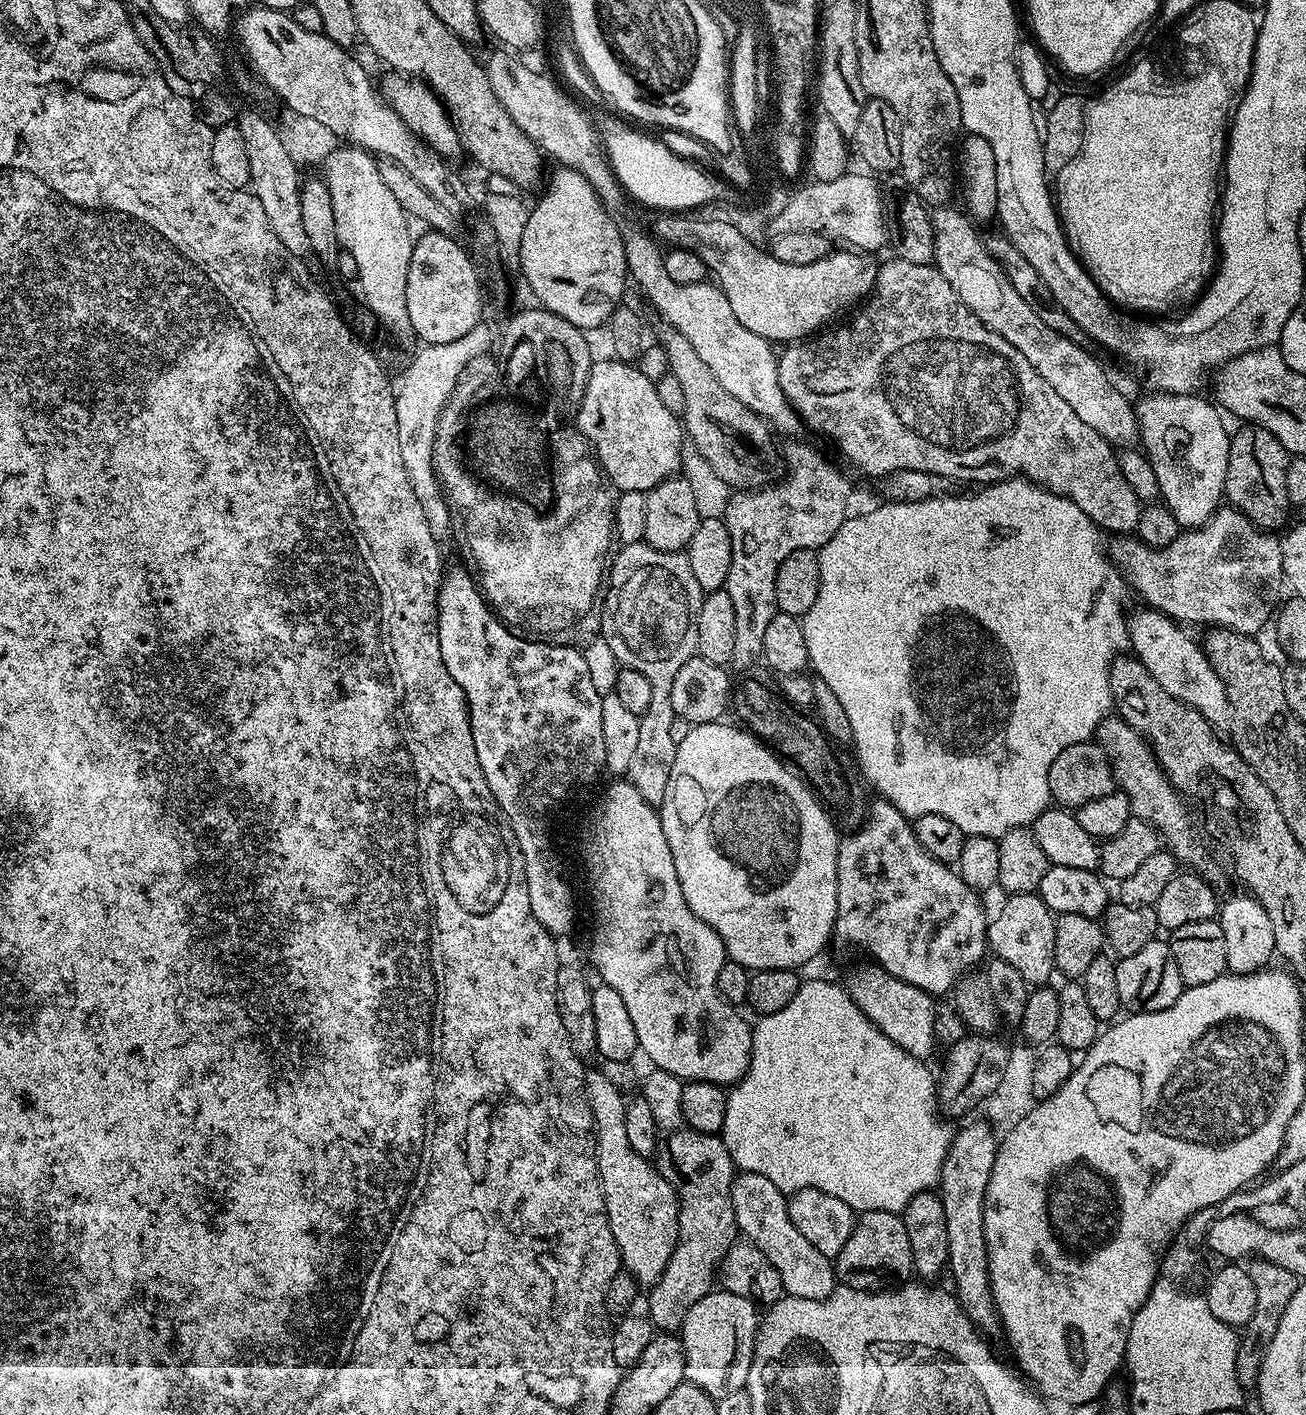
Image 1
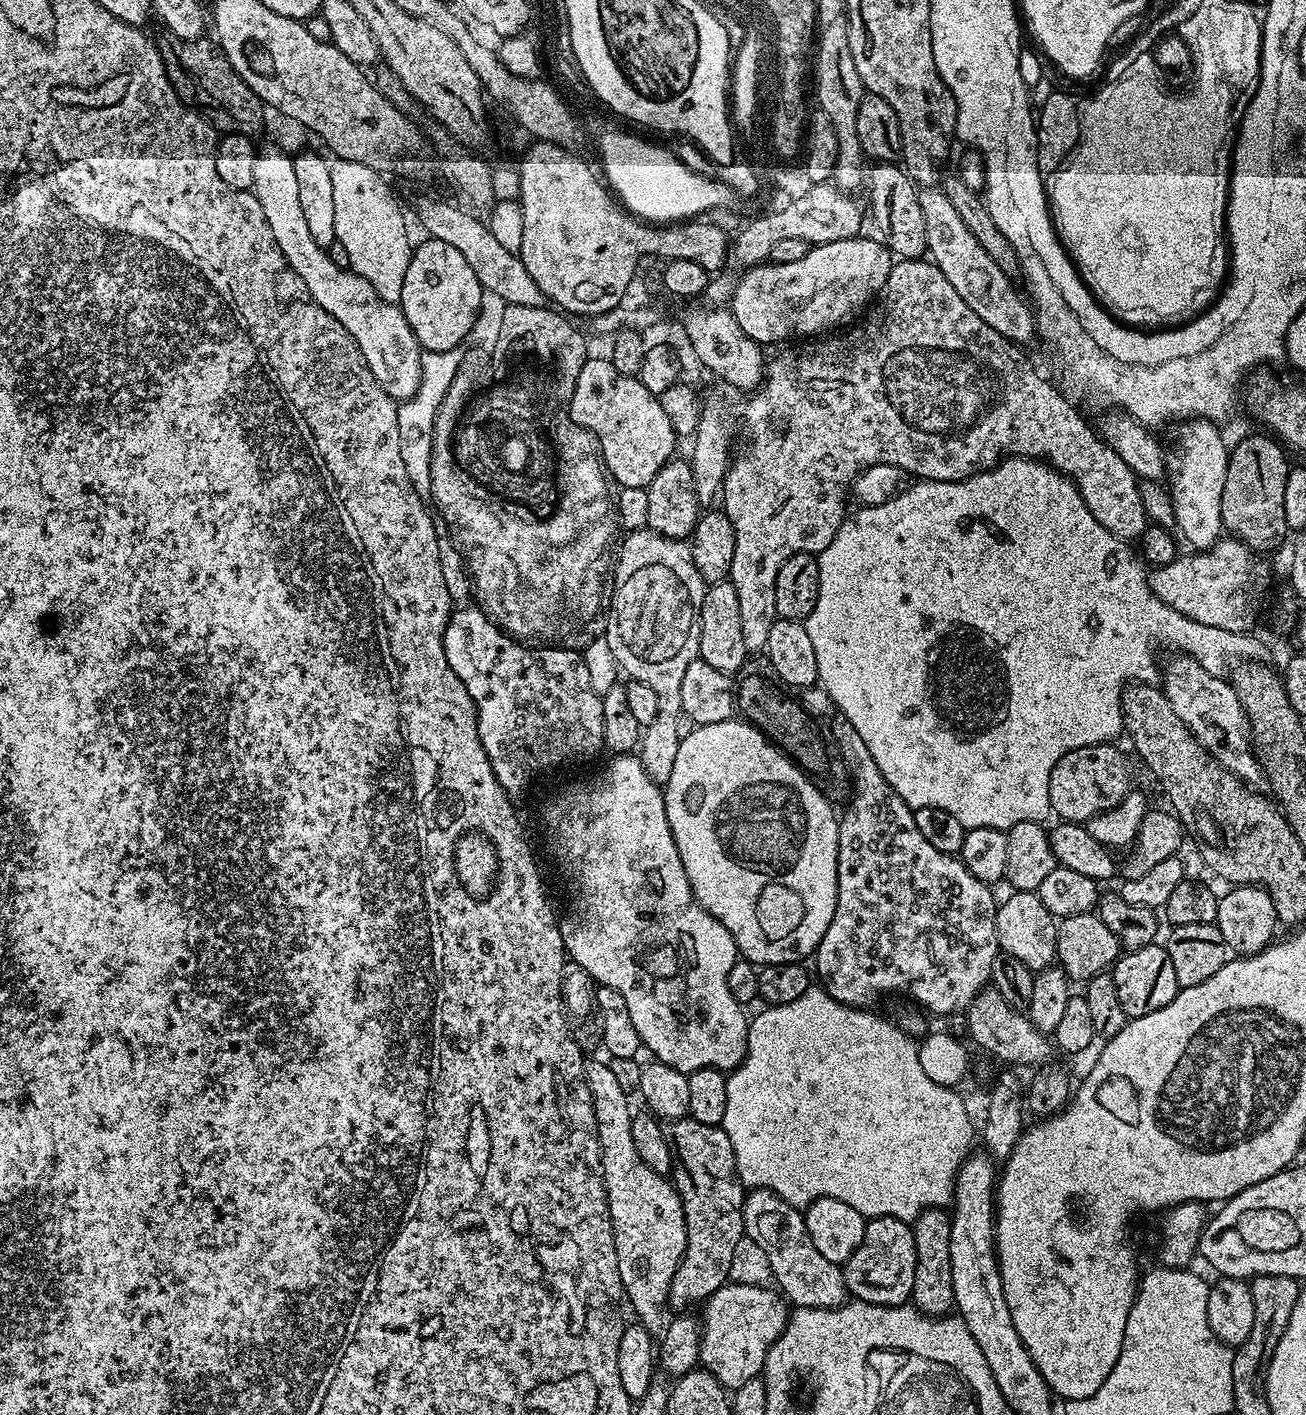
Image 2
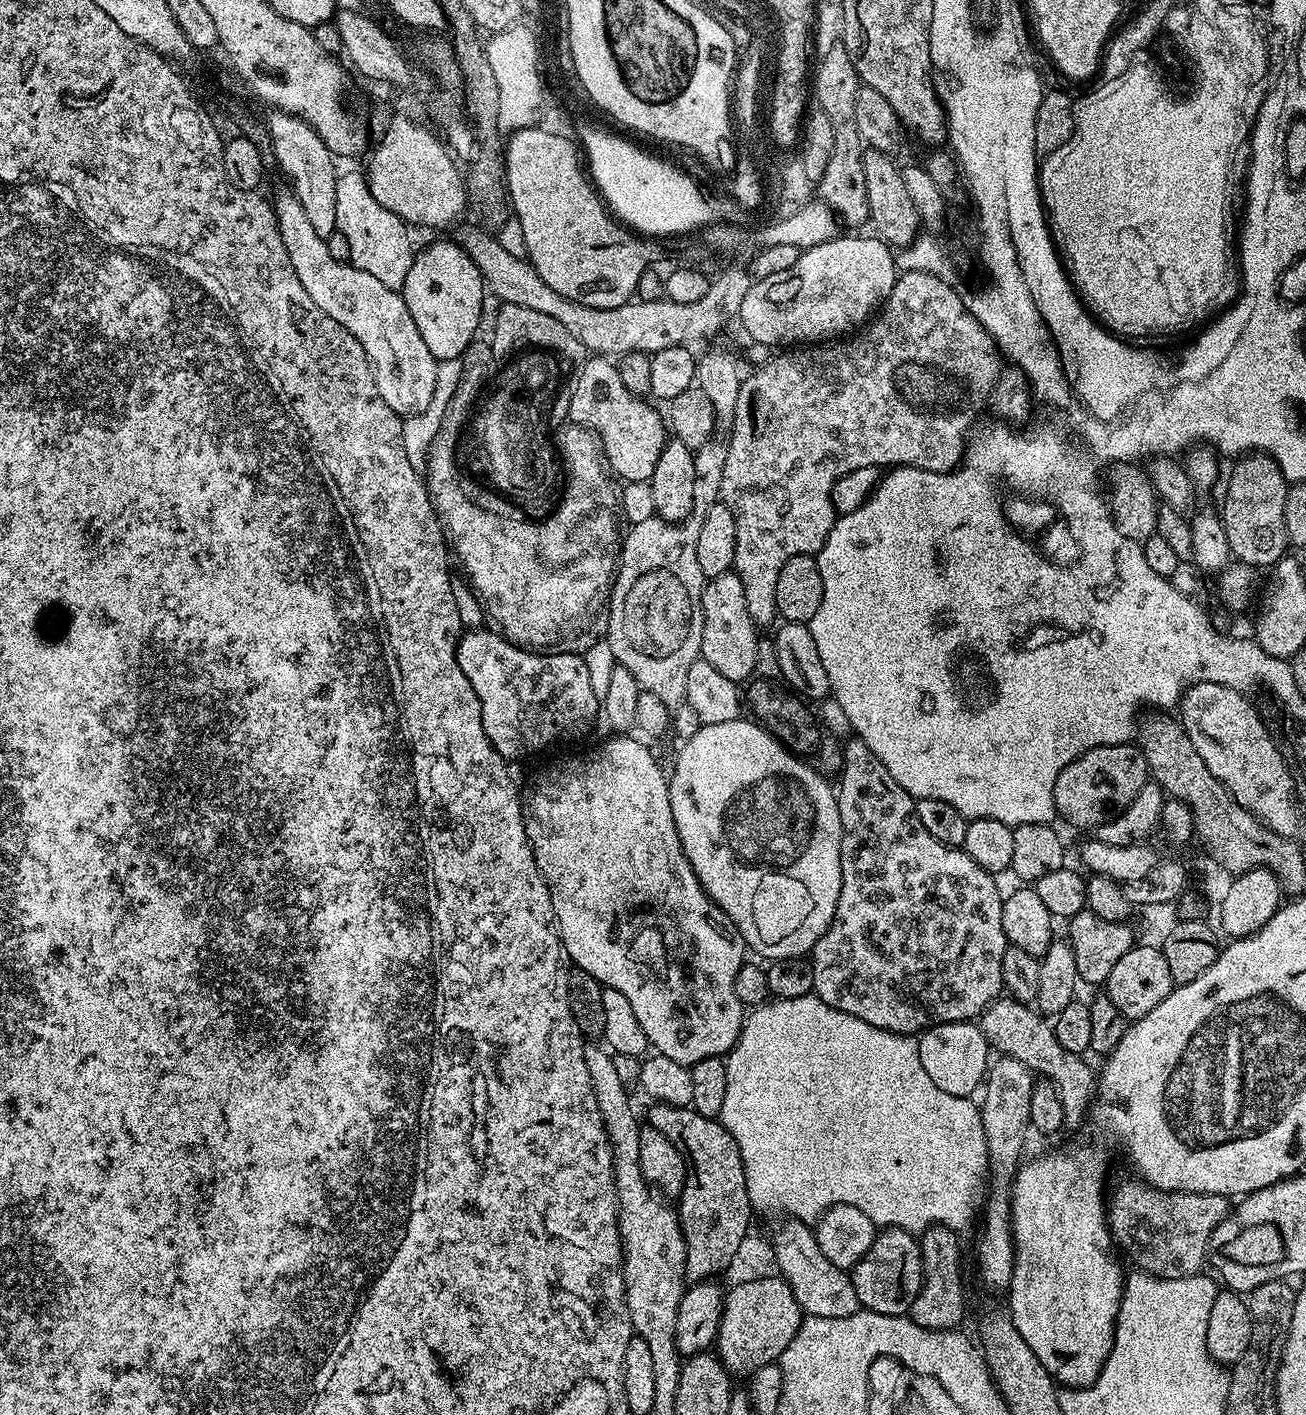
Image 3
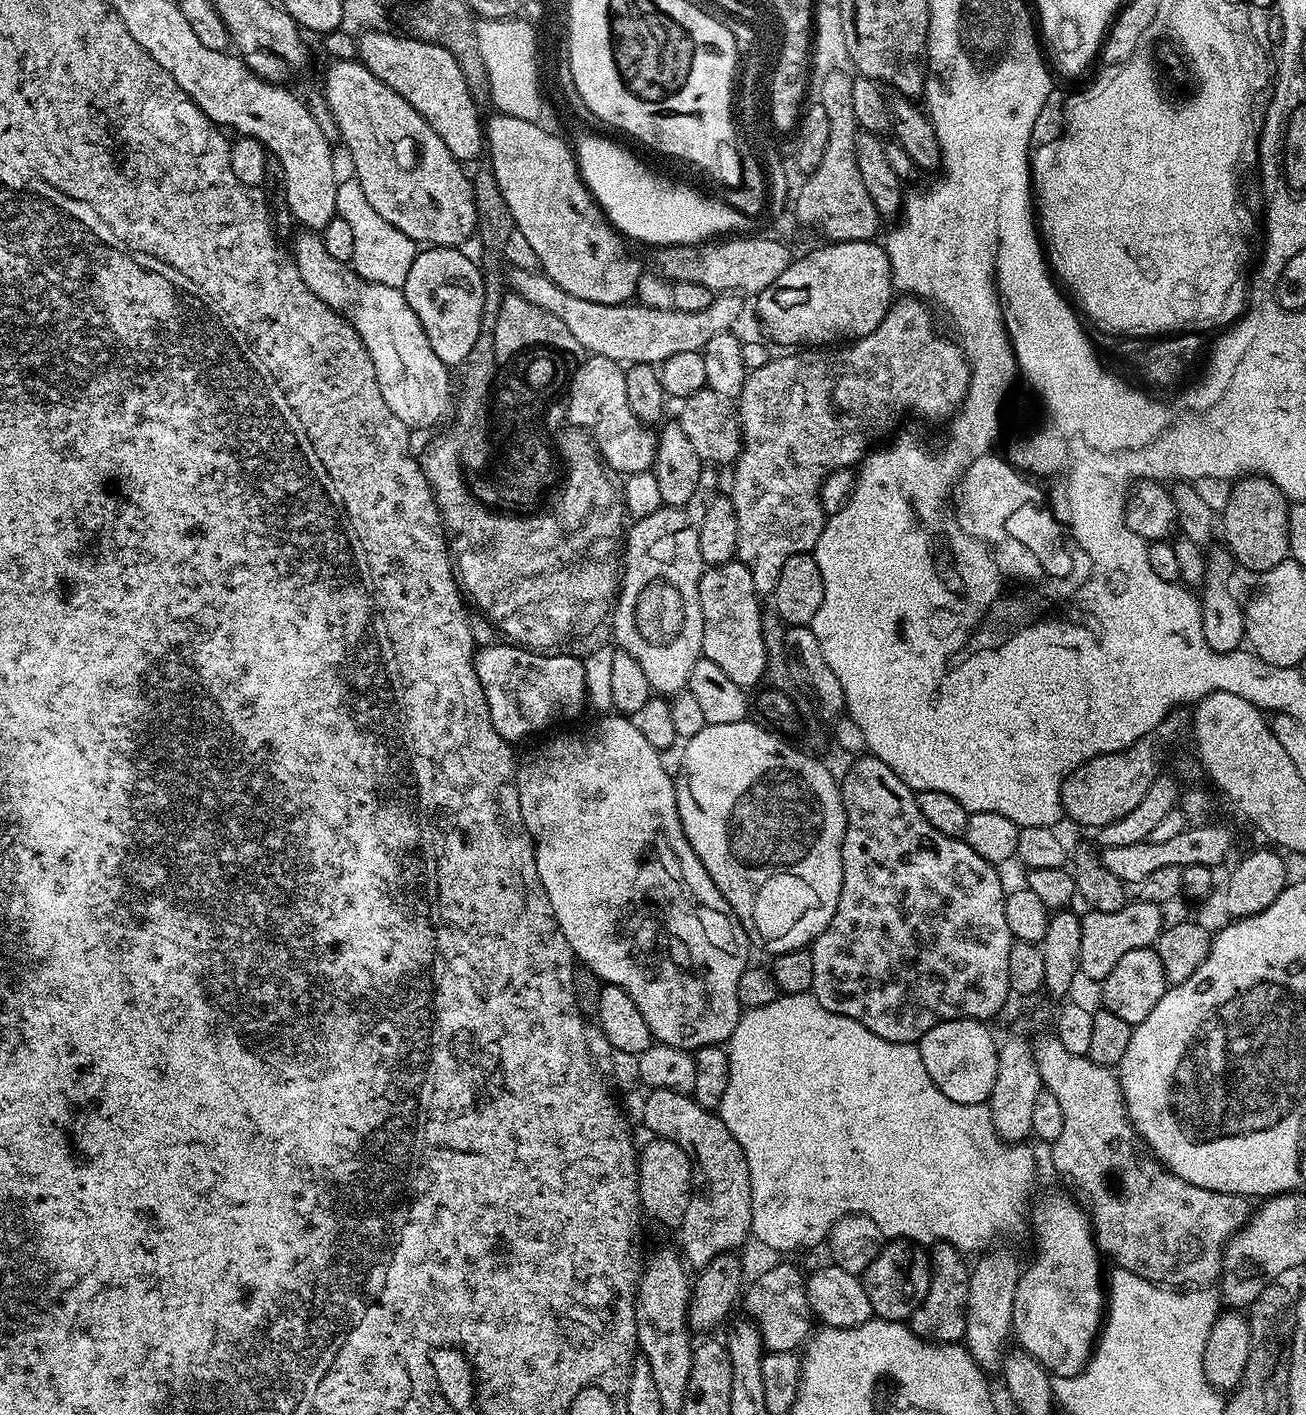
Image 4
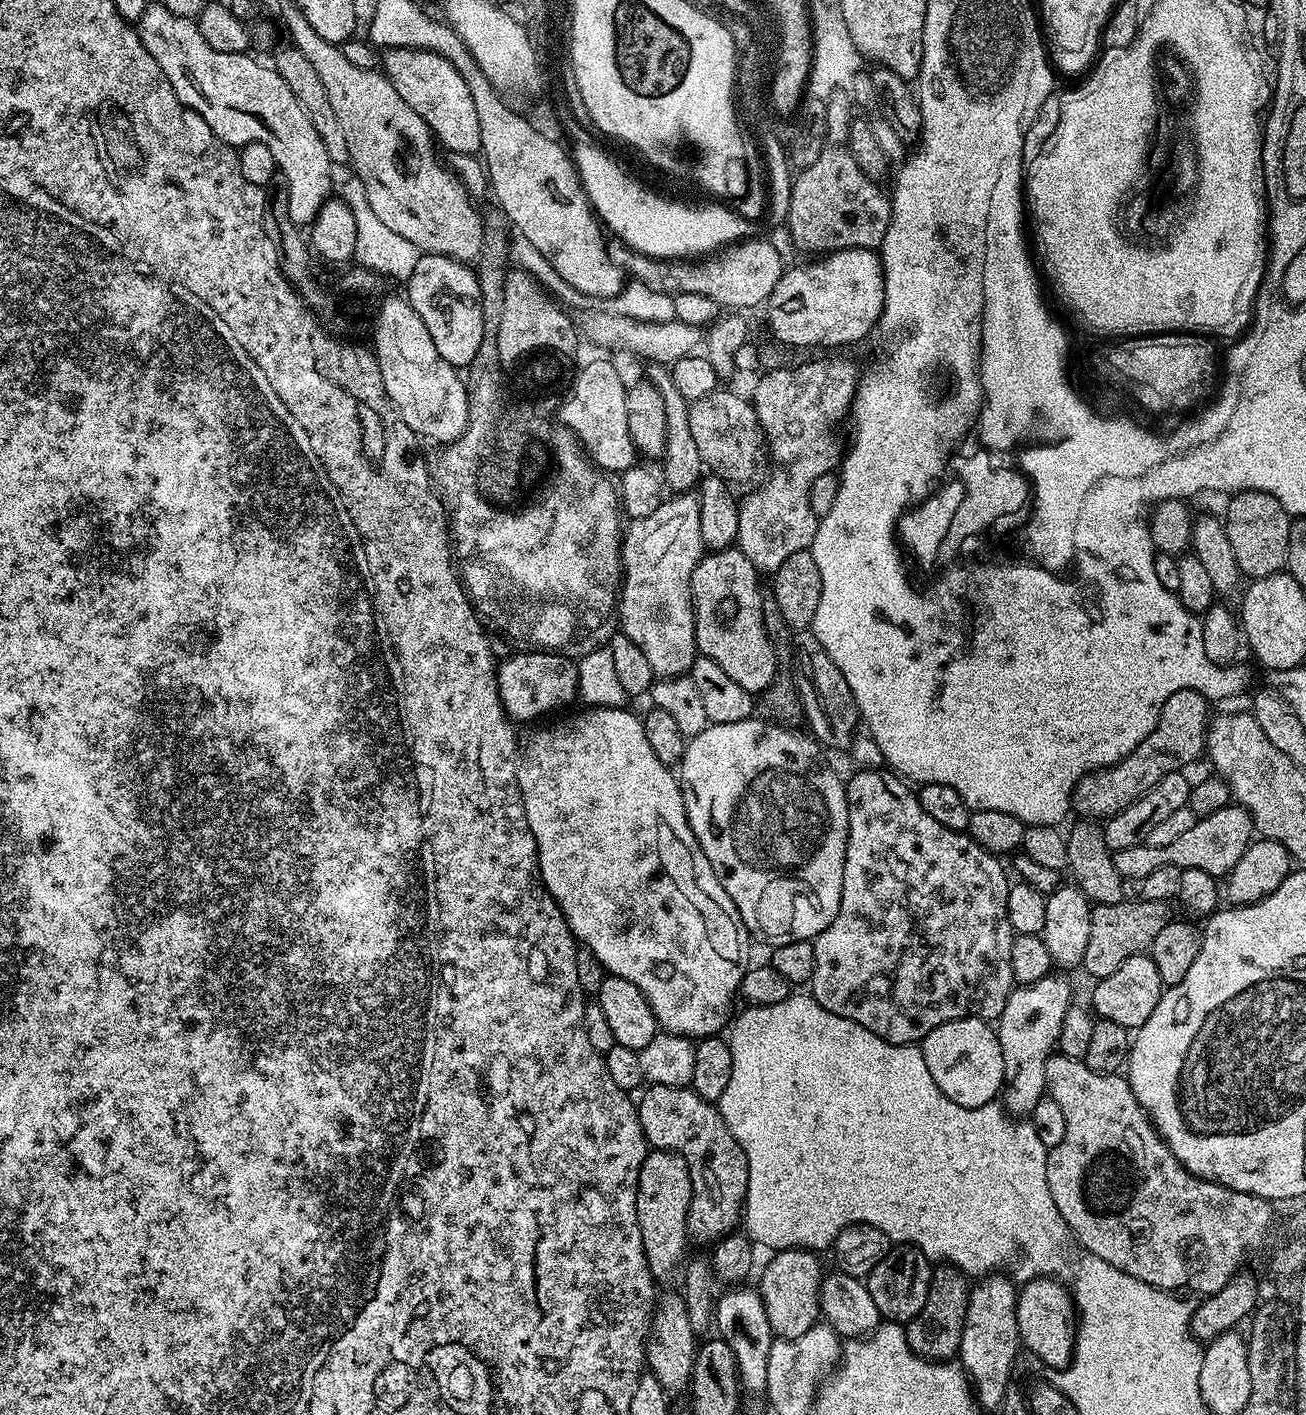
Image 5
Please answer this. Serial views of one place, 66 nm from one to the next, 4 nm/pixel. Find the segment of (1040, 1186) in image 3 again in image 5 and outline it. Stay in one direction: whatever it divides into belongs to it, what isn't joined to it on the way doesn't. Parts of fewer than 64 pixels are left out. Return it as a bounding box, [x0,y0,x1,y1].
[1016,1278,1078,1370]

